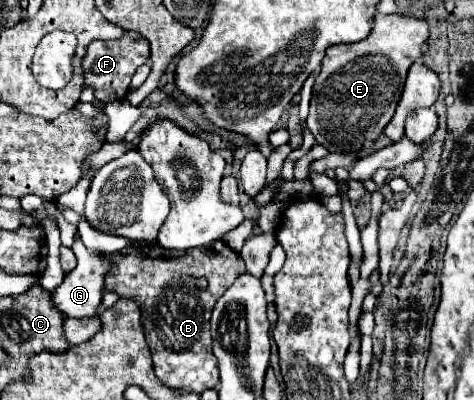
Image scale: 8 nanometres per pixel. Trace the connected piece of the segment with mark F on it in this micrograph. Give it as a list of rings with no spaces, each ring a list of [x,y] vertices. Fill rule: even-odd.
[[[125,32],[115,40],[93,40],[83,58],[85,86],[95,86],[95,98],[101,102],[121,100],[127,94],[133,72],[149,60],[149,42],[137,32]]]

